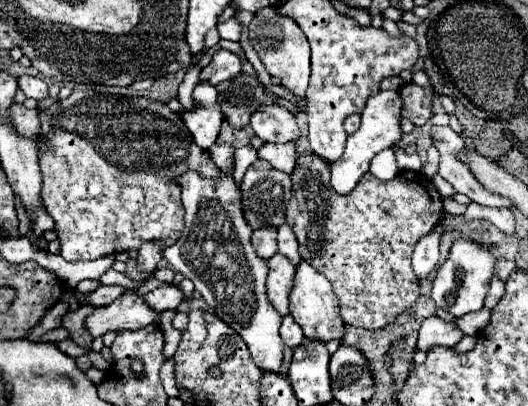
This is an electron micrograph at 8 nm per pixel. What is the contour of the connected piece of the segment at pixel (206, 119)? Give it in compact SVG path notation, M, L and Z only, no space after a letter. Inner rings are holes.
M208 83L196 85L194 105L192 109L180 111L180 117L188 131L194 135L196 145L208 149L218 139L220 125L224 119L218 105L218 91Z

